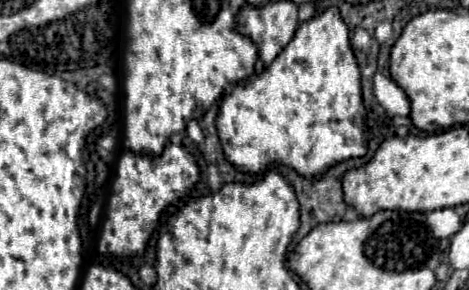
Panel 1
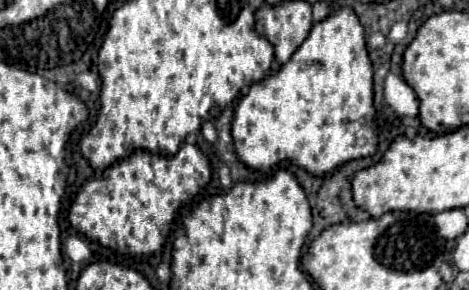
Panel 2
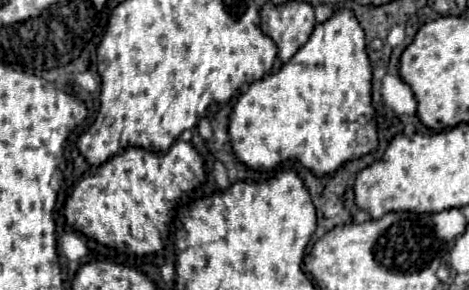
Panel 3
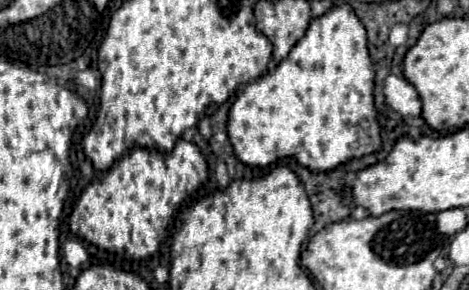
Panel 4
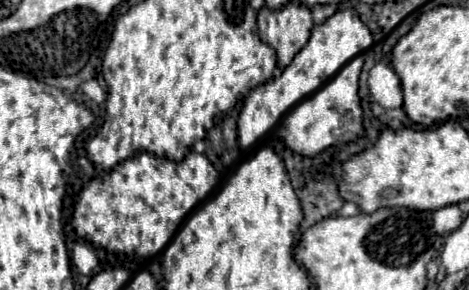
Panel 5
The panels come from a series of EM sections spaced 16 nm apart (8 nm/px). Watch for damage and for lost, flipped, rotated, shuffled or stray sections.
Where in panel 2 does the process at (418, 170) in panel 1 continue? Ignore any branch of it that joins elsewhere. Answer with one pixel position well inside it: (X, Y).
(434, 175)

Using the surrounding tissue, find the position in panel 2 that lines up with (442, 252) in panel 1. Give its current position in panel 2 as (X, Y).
(449, 253)

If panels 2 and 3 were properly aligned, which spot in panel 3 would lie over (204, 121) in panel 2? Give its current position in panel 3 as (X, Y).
(201, 119)

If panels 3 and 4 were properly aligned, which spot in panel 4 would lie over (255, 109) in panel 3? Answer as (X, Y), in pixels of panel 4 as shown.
(253, 112)

